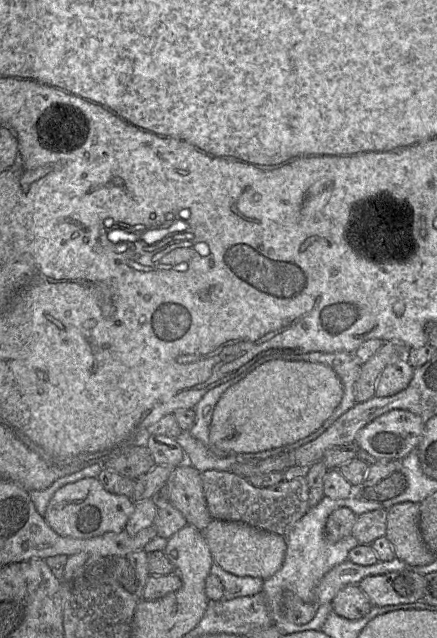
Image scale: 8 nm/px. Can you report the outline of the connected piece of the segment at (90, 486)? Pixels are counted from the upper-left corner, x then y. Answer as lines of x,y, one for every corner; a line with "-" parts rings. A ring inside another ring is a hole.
96,477
69,483
51,497
43,516
48,526
62,537
88,539
107,532
121,532
134,511
134,501
104,489

